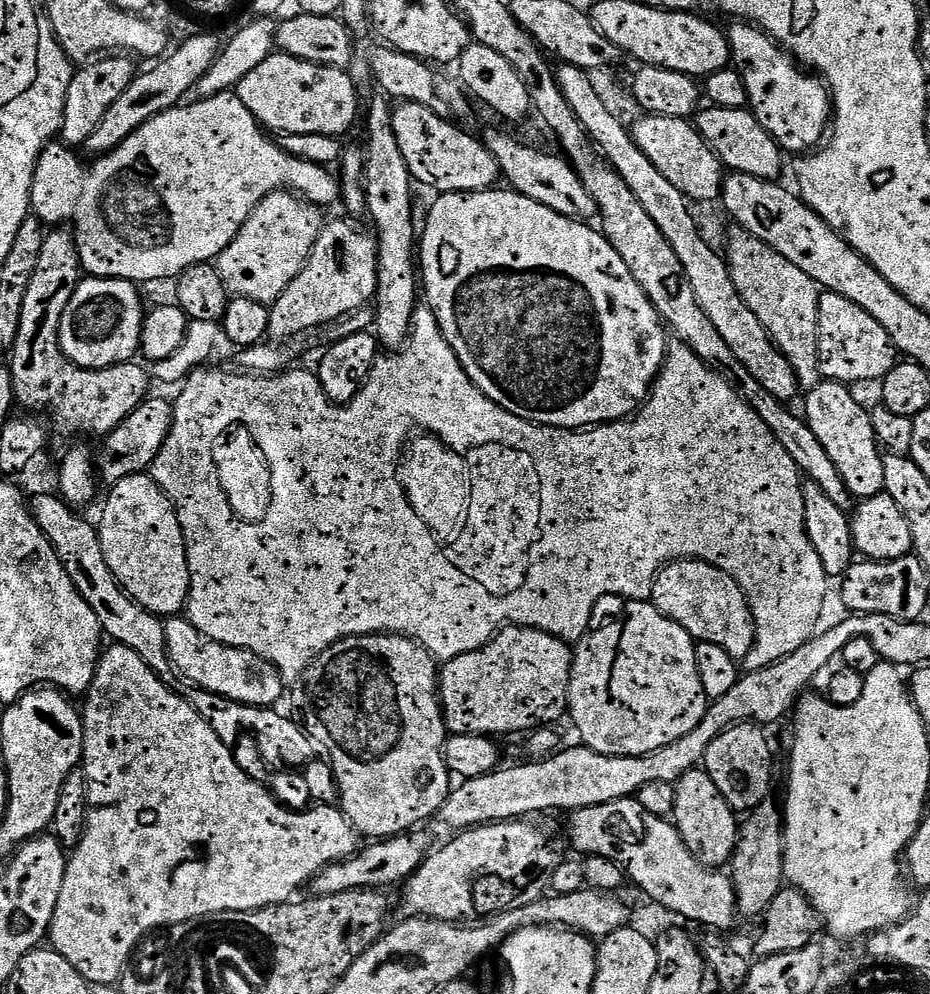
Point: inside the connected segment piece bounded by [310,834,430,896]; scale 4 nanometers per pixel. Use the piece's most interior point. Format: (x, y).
(390, 861)

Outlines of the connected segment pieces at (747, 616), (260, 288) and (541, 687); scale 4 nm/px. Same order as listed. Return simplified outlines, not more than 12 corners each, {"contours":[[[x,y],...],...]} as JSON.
{"contours":[[[701,560],[656,575],[650,602],[737,662],[756,645],[738,582]],[[267,196],[218,257],[229,293],[275,304],[324,229]],[[505,626],[438,672],[454,736],[568,716],[573,649]]]}

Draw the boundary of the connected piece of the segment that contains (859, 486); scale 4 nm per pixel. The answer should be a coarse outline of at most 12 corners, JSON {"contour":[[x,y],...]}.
{"contour":[[821,379],[802,415],[853,497],[884,491],[869,409]]}

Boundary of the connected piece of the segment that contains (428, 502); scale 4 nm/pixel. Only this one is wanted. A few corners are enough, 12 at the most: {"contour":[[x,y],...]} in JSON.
{"contour":[[431,434],[398,469],[414,514],[447,546],[464,524],[469,461]]}

